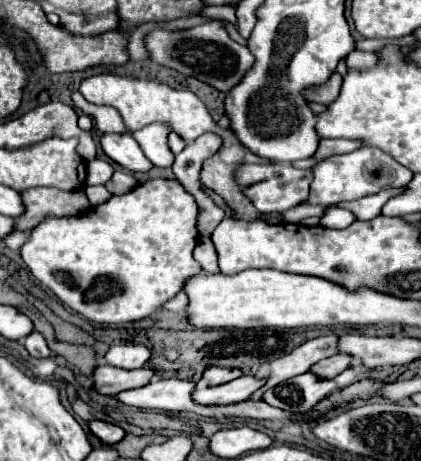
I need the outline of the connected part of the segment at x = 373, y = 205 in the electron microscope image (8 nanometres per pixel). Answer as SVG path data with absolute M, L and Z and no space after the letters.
M404 188L383 189L377 194L369 195L351 202L342 202L332 207L342 207L352 211L356 218L361 221L369 221L381 213L382 207L387 201L400 194Z

